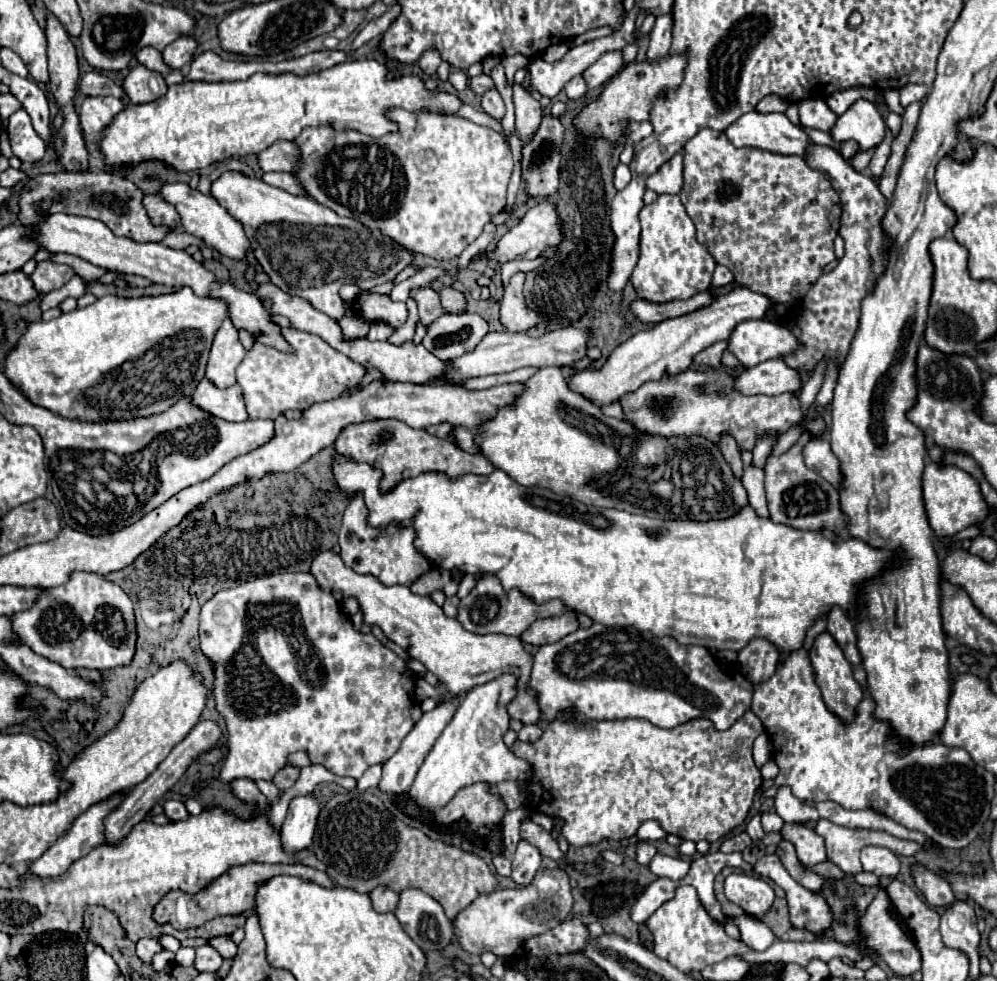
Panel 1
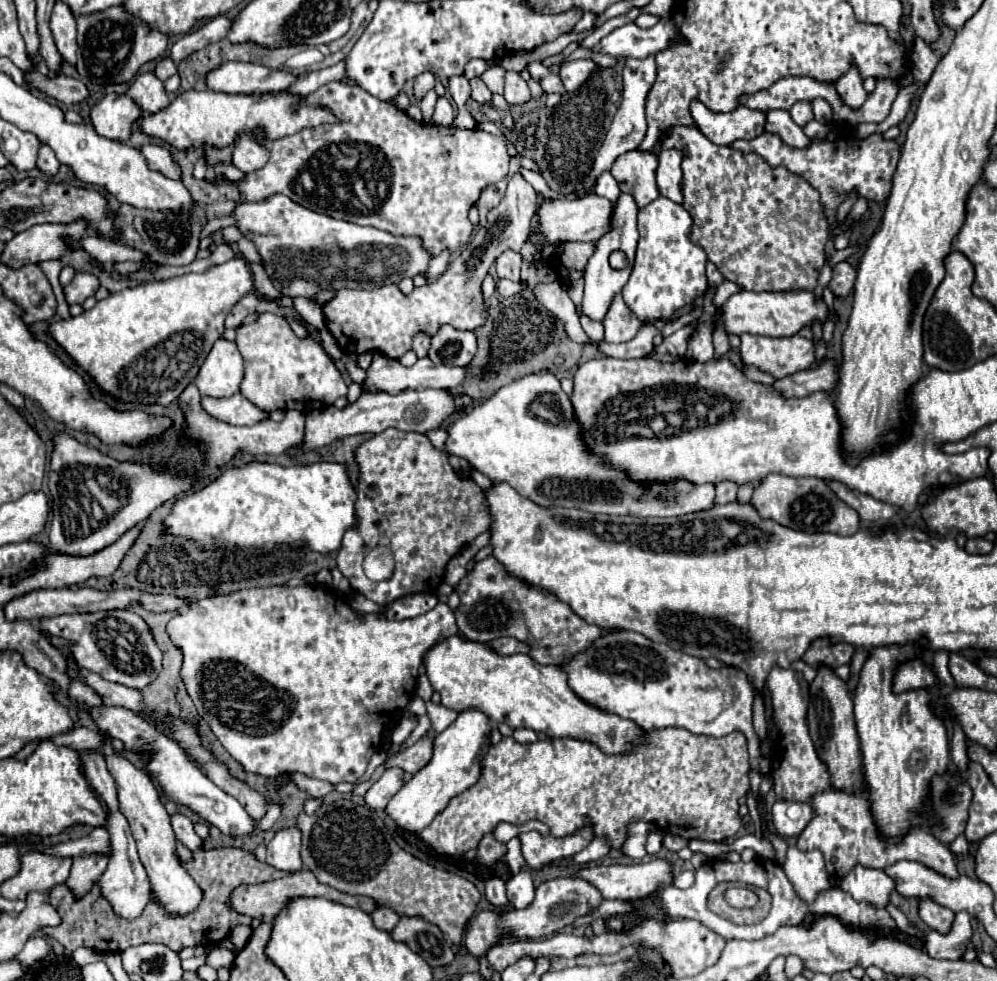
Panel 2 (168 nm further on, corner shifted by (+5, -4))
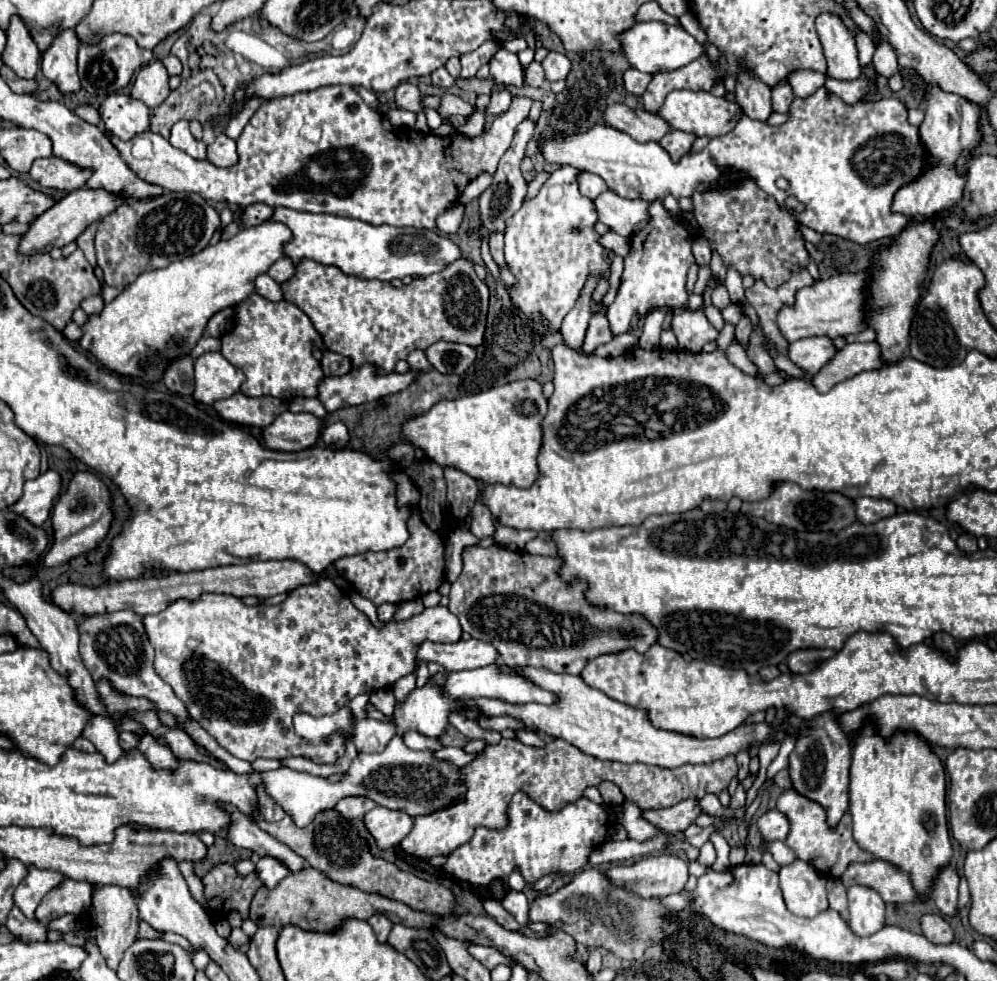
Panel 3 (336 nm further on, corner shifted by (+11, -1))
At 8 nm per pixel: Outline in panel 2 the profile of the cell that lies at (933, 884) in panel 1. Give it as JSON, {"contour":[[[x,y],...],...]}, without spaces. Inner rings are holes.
{"contour":[[[926,898],[920,902],[920,918],[924,920],[924,924],[928,928],[932,928],[940,934],[948,934],[952,922],[954,922],[954,912],[944,906],[938,906],[936,902]]]}

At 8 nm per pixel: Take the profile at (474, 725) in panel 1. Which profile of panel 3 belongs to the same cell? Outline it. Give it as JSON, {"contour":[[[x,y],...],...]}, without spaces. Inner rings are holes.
{"contour":[[[376,805],[364,815],[364,823],[378,841],[380,849],[388,849],[396,847],[410,833],[410,829],[414,827],[414,817],[402,809],[388,809]]]}

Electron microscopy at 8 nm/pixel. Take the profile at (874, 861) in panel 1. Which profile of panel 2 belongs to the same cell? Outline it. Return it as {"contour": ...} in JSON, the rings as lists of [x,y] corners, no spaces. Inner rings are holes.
{"contour":[[[856,866],[840,880],[840,888],[846,890],[856,902],[868,902],[874,908],[886,908],[890,902],[890,892],[894,890],[894,880],[888,878],[884,870]]]}

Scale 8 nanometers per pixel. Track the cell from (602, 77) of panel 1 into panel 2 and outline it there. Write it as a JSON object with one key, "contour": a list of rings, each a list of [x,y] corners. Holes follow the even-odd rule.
{"contour":[[[572,60],[572,62],[562,62],[558,76],[564,82],[566,92],[578,90],[586,78],[596,70],[596,64],[592,60]]]}

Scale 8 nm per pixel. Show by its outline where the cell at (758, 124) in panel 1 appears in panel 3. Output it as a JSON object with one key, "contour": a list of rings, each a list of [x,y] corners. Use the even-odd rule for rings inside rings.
{"contour":[[[678,89],[666,97],[664,107],[658,111],[658,115],[678,131],[686,131],[696,137],[720,137],[732,131],[732,127],[736,127],[744,113],[736,101],[728,101],[726,97],[714,97],[712,93],[706,91]]]}

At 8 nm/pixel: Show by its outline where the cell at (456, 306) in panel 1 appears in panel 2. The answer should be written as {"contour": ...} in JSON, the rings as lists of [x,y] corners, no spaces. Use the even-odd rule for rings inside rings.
{"contour":[[[516,172],[508,180],[506,194],[502,202],[488,212],[486,226],[480,226],[472,236],[470,244],[452,260],[446,272],[426,282],[420,288],[414,288],[410,294],[402,294],[396,284],[374,288],[374,290],[336,290],[336,294],[322,306],[324,322],[330,334],[336,338],[342,352],[364,354],[378,350],[380,354],[400,360],[412,348],[412,338],[418,332],[434,336],[440,326],[450,324],[456,330],[478,330],[486,322],[486,304],[482,296],[482,280],[488,274],[490,264],[508,248],[520,252],[530,234],[530,220],[538,206],[536,190]]]}

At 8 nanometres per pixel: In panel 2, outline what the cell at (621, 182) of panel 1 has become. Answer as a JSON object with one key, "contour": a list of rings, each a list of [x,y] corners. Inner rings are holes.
{"contour":[[[604,172],[604,174],[596,180],[596,188],[594,188],[594,192],[596,192],[598,196],[604,196],[604,198],[612,200],[612,202],[616,202],[618,196],[620,196],[618,182],[612,178],[610,172]]]}

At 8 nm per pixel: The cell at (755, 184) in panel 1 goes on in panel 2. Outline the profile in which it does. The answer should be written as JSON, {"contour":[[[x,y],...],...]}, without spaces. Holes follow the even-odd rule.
{"contour":[[[672,126],[666,136],[660,142],[660,148],[676,148],[684,152],[684,160],[682,160],[682,170],[684,170],[684,208],[690,212],[694,226],[692,226],[692,242],[696,242],[698,246],[702,246],[708,254],[708,260],[716,264],[716,268],[722,272],[722,276],[730,282],[736,282],[738,286],[742,286],[744,290],[752,290],[752,292],[788,292],[788,290],[814,290],[816,282],[818,282],[818,274],[824,266],[824,244],[828,242],[828,222],[826,216],[822,212],[822,204],[820,204],[820,194],[818,190],[814,190],[808,182],[804,182],[800,176],[790,174],[790,170],[786,170],[784,166],[772,168],[768,166],[762,158],[758,158],[758,154],[744,154],[740,150],[734,150],[730,146],[716,146],[712,144],[698,128],[692,126]]]}

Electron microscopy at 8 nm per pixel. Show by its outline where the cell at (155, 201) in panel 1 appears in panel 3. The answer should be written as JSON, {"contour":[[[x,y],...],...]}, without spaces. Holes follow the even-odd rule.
{"contour":[[[166,193],[156,199],[148,201],[126,201],[116,211],[106,215],[96,233],[96,257],[98,267],[104,271],[104,283],[116,289],[124,289],[126,285],[134,283],[136,277],[144,271],[154,271],[160,267],[168,267],[174,261],[192,257],[208,247],[216,227],[220,225],[218,211],[208,205],[208,201],[196,193]]]}

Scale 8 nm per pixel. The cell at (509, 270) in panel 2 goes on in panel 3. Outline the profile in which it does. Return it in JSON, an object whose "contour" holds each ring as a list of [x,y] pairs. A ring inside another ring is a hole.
{"contour":[[[492,233],[490,235],[490,253],[492,253],[492,259],[502,267],[502,269],[508,269],[508,263],[504,259],[504,235],[502,233]]]}

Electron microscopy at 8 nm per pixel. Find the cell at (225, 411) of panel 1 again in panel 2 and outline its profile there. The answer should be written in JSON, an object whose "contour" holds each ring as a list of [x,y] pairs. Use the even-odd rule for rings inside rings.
{"contour":[[[240,392],[230,398],[202,398],[202,408],[210,416],[232,426],[252,426],[270,418],[270,414],[254,406]]]}

